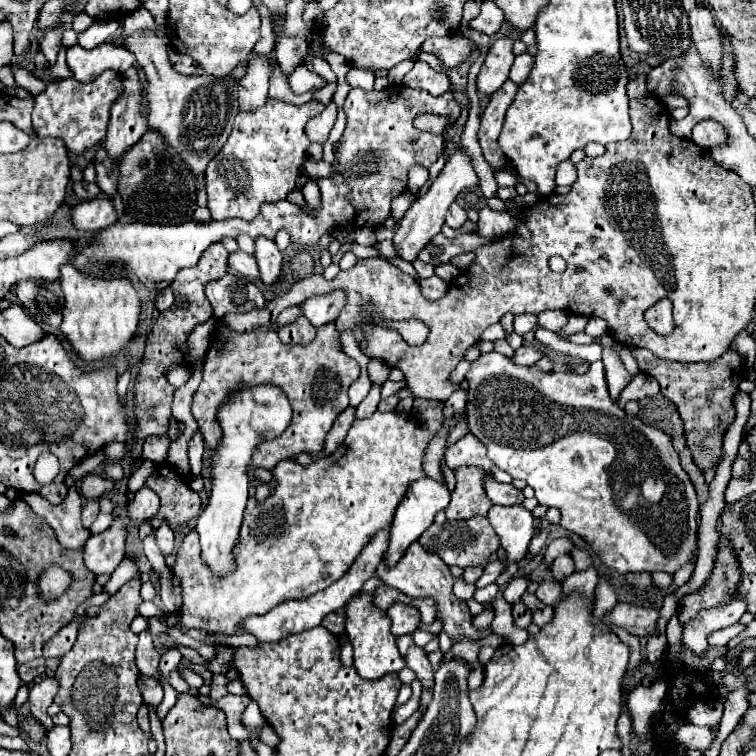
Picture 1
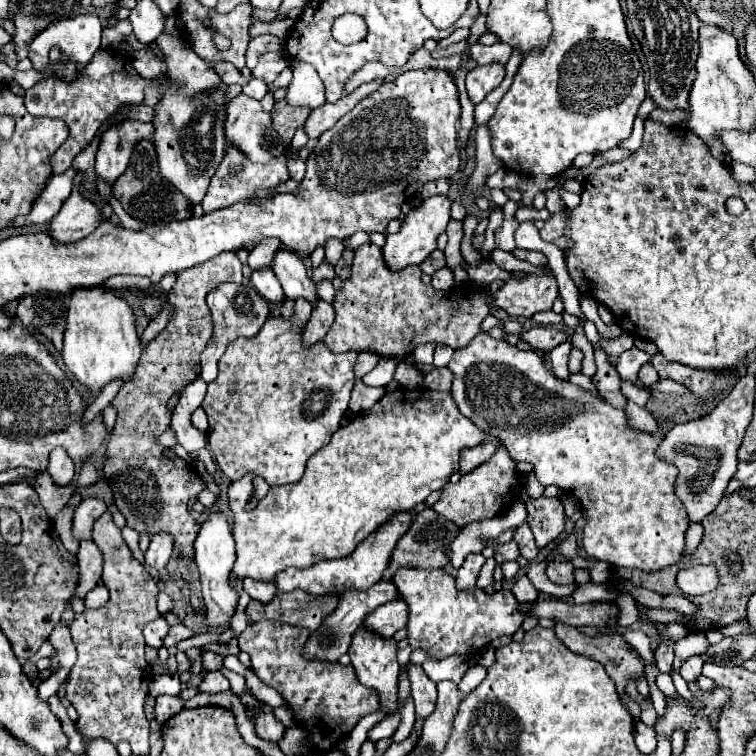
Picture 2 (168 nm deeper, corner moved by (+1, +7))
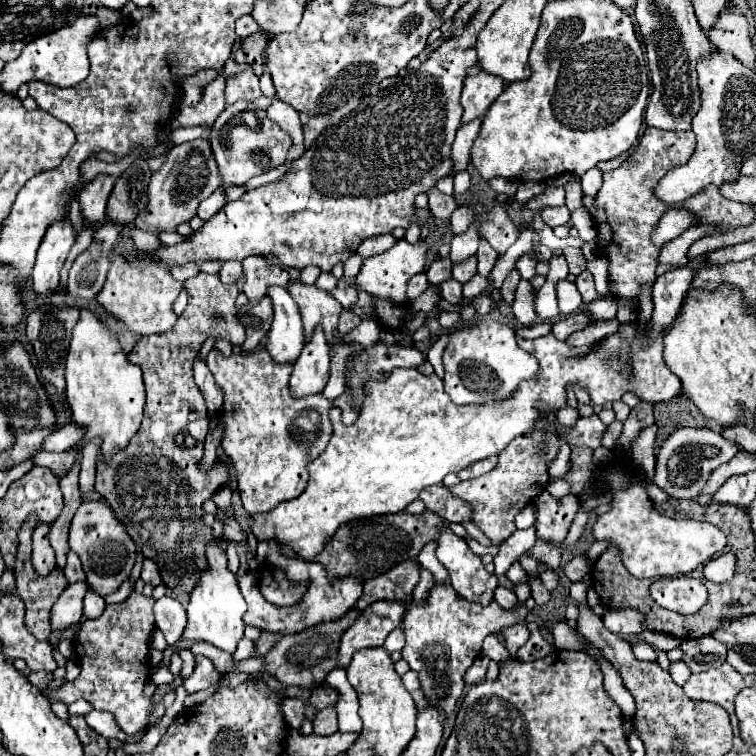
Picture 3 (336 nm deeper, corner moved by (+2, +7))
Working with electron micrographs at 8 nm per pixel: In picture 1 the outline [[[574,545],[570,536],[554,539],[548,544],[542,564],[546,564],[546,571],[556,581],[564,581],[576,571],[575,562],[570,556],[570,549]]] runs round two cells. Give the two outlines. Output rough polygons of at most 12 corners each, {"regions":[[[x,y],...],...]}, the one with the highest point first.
{"regions":[[[570,536],[548,544],[542,564],[550,571],[554,560],[569,554],[574,545]],[[569,554],[554,560],[549,576],[564,581],[576,571]]]}

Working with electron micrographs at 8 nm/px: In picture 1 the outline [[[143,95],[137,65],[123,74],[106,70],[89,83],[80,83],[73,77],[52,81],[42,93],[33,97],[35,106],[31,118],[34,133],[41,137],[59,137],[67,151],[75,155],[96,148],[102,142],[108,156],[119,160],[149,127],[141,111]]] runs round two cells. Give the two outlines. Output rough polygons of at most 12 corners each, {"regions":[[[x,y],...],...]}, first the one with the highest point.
{"regions":[[[137,65],[123,72],[103,147],[119,160],[146,133]],[[123,74],[48,83],[35,135],[80,155],[105,139]]]}

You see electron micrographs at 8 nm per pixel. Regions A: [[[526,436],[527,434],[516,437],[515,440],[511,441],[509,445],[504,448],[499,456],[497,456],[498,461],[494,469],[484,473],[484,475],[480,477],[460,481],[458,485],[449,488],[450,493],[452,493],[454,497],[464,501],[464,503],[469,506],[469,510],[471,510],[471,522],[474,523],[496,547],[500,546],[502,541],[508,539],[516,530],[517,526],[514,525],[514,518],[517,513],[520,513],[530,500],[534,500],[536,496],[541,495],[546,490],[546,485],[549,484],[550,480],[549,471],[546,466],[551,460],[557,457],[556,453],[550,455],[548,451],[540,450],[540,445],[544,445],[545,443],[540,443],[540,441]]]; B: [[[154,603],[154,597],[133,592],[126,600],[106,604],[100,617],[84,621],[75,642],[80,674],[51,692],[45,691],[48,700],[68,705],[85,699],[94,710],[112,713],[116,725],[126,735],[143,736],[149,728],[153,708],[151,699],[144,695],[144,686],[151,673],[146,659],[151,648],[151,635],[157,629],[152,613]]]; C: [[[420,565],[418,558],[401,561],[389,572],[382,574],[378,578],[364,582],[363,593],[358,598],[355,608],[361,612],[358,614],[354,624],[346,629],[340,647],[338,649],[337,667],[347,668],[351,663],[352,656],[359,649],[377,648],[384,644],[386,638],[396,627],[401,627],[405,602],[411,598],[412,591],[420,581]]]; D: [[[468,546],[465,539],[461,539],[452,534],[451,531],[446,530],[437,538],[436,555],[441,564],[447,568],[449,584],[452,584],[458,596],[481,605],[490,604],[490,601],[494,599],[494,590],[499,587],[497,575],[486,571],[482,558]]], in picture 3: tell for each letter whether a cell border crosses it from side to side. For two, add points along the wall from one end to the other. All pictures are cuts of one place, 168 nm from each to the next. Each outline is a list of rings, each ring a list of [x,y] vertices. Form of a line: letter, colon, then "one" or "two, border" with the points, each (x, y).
A: one
B: one
C: two, border (404, 604), (395, 599), (380, 599), (369, 604), (361, 612)
D: one

